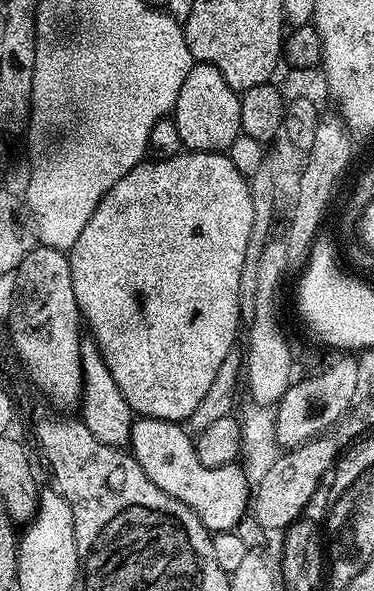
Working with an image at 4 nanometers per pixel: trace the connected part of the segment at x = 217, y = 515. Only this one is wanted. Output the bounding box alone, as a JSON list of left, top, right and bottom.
[128,416,252,533]

